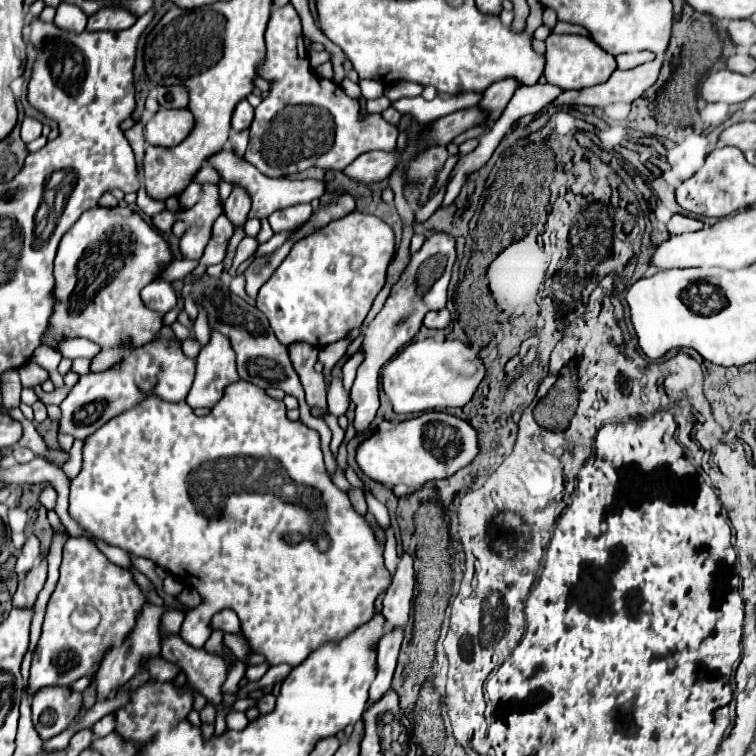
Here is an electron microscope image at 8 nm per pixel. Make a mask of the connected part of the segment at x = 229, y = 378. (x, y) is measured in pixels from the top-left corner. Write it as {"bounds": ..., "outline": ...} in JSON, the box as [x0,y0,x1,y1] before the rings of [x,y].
{"bounds":[186,329,236,409],"outline":[[[210,329],[210,341],[198,355],[196,379],[186,397],[186,403],[192,409],[214,407],[220,401],[224,387],[236,379],[236,357],[228,345],[228,339],[222,337],[222,333]]]}

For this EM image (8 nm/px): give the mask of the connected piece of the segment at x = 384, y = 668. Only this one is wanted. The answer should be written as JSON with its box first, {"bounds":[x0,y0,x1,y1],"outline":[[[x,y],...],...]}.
{"bounds":[368,629,402,705],"outline":[[[402,629],[382,635],[382,639],[378,643],[376,679],[374,679],[372,687],[370,687],[368,705],[372,705],[372,701],[380,701],[380,697],[384,697],[384,693],[390,689],[390,681],[392,681],[398,651],[400,651],[400,643],[402,643]]]}

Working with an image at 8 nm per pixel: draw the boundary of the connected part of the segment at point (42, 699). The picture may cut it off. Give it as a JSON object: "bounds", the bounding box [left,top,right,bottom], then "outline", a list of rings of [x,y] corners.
{"bounds":[32,687,82,741],"outline":[[[46,687],[32,697],[32,723],[38,735],[48,741],[62,733],[82,707],[82,693],[68,687]]]}

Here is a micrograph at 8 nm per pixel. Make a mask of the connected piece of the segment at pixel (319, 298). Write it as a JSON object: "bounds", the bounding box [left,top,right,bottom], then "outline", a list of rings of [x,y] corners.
{"bounds":[256,211,396,347],"outline":[[[352,211],[346,217],[336,219],[312,235],[300,239],[274,271],[274,275],[262,285],[256,307],[268,317],[270,327],[280,343],[292,345],[296,341],[304,341],[314,347],[324,347],[344,339],[352,327],[358,327],[366,319],[376,295],[386,283],[386,267],[394,253],[396,241],[392,227],[374,215]]]}

